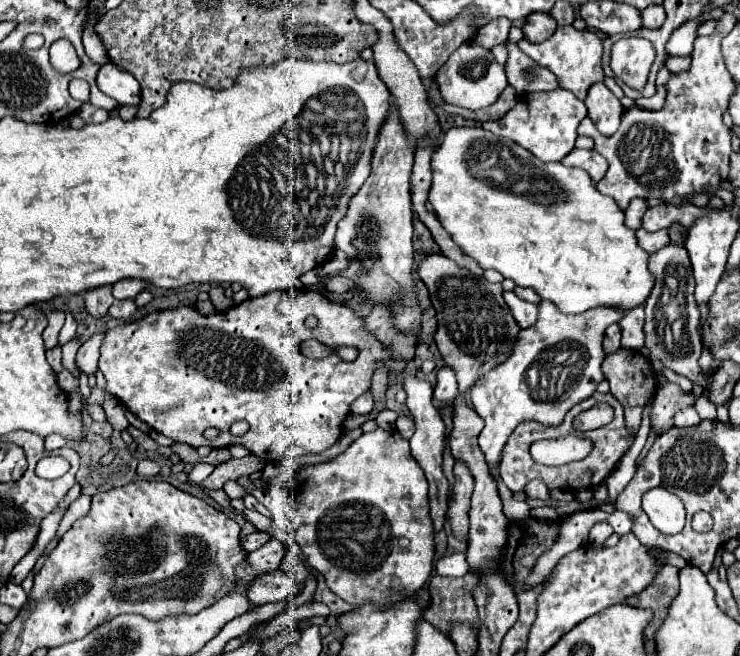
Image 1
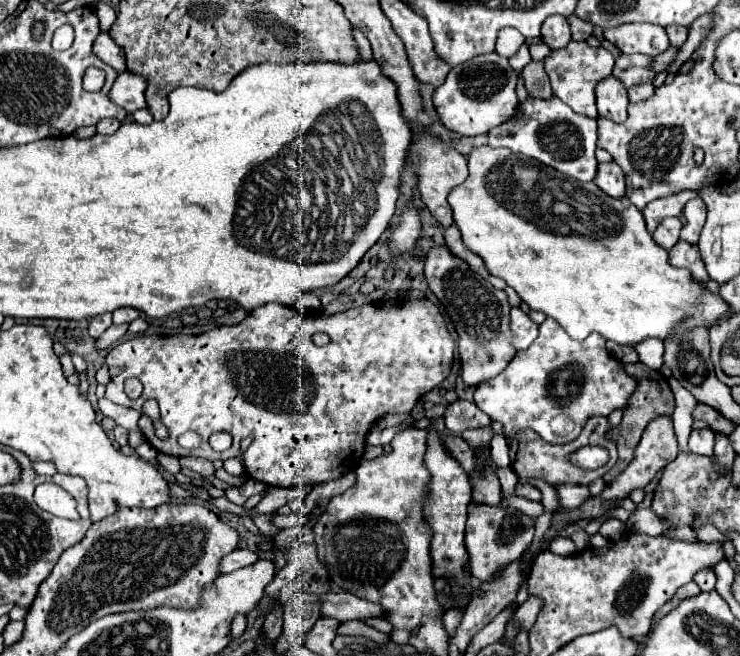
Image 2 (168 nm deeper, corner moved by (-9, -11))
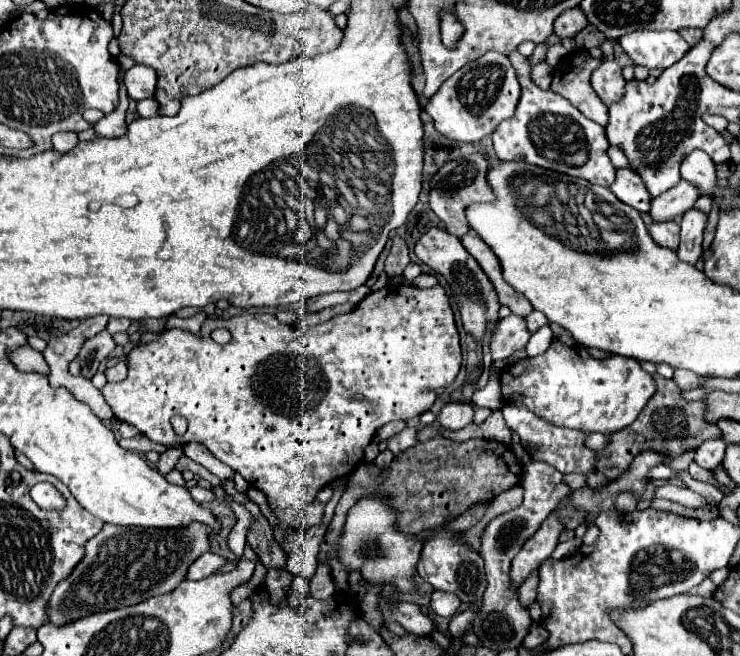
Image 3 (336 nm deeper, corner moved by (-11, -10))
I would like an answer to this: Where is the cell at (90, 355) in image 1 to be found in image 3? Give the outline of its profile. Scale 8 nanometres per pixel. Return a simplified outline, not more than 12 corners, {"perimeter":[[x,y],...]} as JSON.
{"perimeter":[[127,358],[109,368],[109,382],[121,382],[127,378]]}

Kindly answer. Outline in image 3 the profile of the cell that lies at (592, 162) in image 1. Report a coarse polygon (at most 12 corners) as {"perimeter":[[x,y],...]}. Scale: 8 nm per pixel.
{"perimeter":[[617,170],[611,192],[639,212],[651,208],[651,196],[639,174]]}

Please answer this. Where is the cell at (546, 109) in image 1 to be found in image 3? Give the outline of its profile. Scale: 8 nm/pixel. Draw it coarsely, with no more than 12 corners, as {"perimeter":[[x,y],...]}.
{"perimeter":[[511,52],[515,114],[493,132],[497,158],[609,188],[603,126]]}

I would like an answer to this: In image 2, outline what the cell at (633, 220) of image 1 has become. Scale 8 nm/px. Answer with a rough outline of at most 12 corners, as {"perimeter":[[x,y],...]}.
{"perimeter":[[681,191],[655,199],[643,209],[647,231],[653,233],[665,217],[681,215],[697,191]]}

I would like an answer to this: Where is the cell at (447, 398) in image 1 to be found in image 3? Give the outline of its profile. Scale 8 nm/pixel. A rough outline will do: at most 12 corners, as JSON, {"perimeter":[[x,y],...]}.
{"perimeter":[[451,402],[437,422],[461,430],[473,422],[473,406]]}

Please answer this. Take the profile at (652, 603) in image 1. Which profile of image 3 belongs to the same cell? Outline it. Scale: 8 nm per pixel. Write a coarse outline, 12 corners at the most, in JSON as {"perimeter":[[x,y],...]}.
{"perimeter":[[711,578],[691,590],[691,594],[711,598],[715,584]]}

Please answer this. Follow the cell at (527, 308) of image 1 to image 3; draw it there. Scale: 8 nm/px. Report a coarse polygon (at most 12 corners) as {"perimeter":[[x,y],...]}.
{"perimeter":[[523,318],[499,320],[491,338],[493,360],[525,348],[529,334]]}

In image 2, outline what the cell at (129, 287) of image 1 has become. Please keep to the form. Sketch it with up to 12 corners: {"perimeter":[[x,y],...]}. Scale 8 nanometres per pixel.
{"perimeter":[[133,307],[113,311],[113,323],[131,323],[139,317]]}

